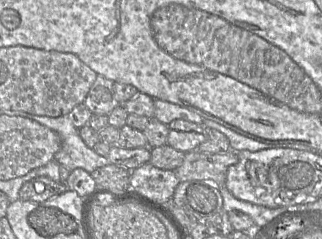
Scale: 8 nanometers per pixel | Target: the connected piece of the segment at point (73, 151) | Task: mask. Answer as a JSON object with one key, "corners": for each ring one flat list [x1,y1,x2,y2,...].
{"corners":[[24,111,16,114,33,119,55,131,60,136,61,147,55,153,54,160,61,166,65,166,68,170,72,171,81,168,88,173,92,173,96,169,110,164,108,158,98,155,94,149,89,148,84,143,78,129,67,116,40,116]]}

